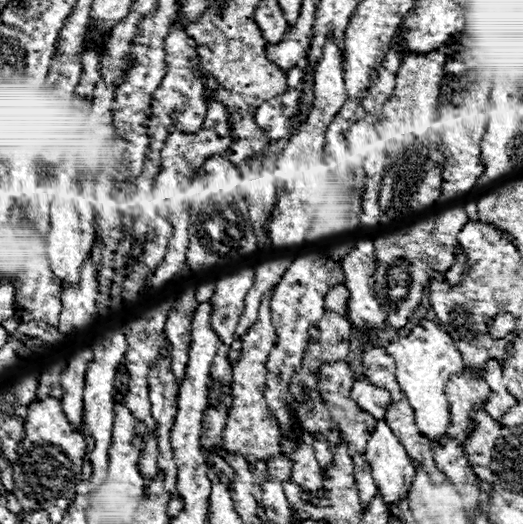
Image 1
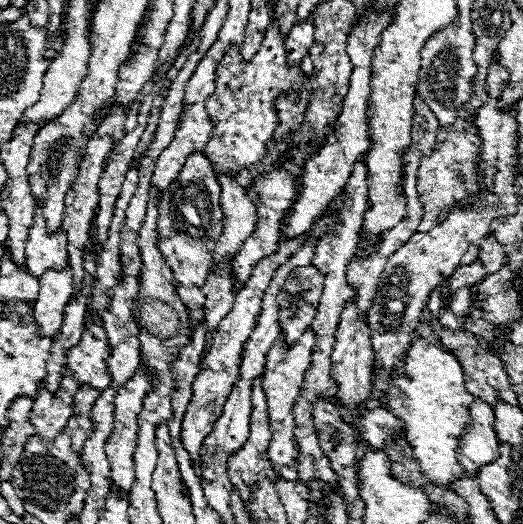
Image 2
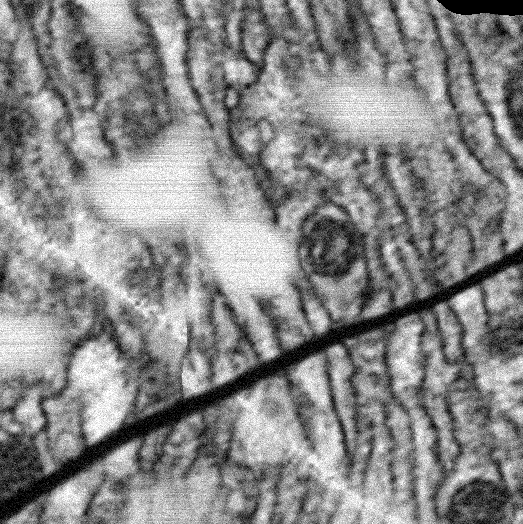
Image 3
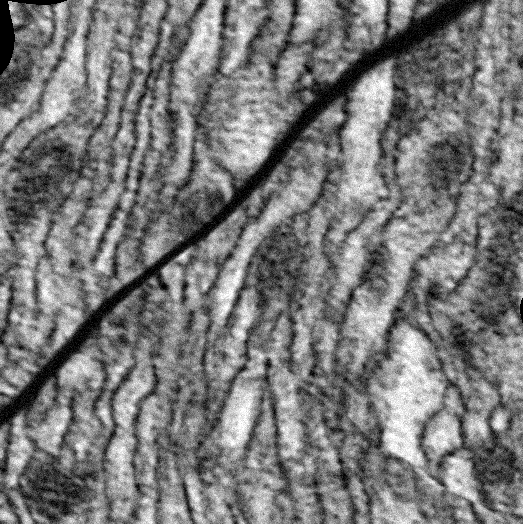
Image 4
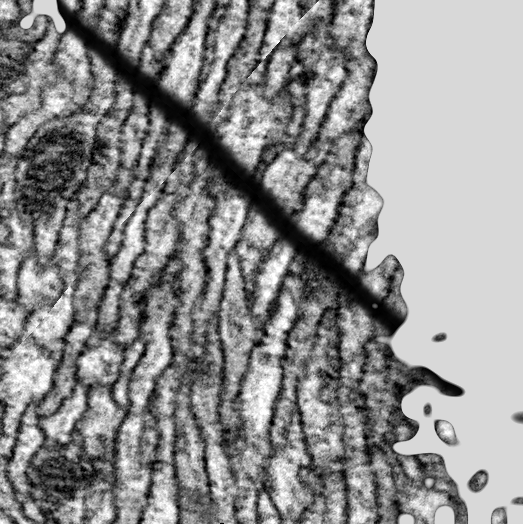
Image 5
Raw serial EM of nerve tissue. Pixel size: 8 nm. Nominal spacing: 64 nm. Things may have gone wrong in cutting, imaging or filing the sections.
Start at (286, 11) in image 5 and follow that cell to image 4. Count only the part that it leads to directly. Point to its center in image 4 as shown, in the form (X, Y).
(320, 9)

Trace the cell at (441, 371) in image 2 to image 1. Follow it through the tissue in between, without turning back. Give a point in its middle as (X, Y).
(424, 361)

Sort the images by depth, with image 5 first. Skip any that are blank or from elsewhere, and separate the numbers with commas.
5, 4, 2, 3, 1

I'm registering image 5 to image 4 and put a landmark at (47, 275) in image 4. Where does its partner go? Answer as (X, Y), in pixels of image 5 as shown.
(32, 254)

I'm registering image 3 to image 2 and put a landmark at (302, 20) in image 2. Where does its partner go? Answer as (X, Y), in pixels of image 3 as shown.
(237, 56)

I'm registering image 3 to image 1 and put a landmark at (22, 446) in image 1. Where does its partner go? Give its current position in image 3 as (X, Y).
(501, 484)

